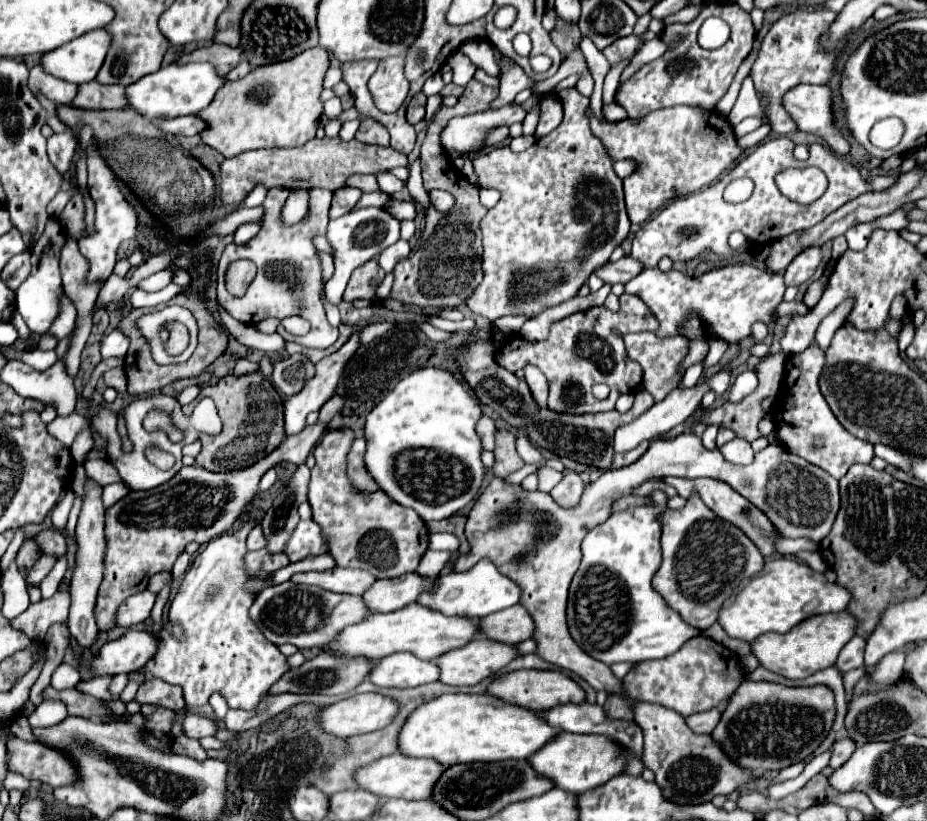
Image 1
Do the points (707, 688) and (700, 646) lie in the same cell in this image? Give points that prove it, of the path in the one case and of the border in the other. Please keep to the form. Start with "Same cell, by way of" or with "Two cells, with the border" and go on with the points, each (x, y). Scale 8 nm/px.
Same cell, by way of (708, 685)

